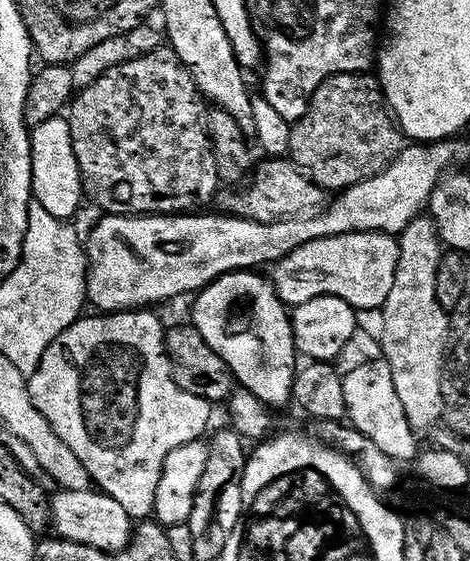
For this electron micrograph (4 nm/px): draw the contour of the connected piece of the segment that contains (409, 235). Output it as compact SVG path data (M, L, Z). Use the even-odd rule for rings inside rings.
M431 217L416 219L398 238L398 273L394 273L394 289L390 289L382 308L384 336L380 343L384 346L382 358L394 373L394 389L398 389L402 409L406 409L406 421L417 436L424 437L427 431L435 432L436 423L438 427L444 417L442 373L450 347L450 315L438 305L438 265L446 248Z

